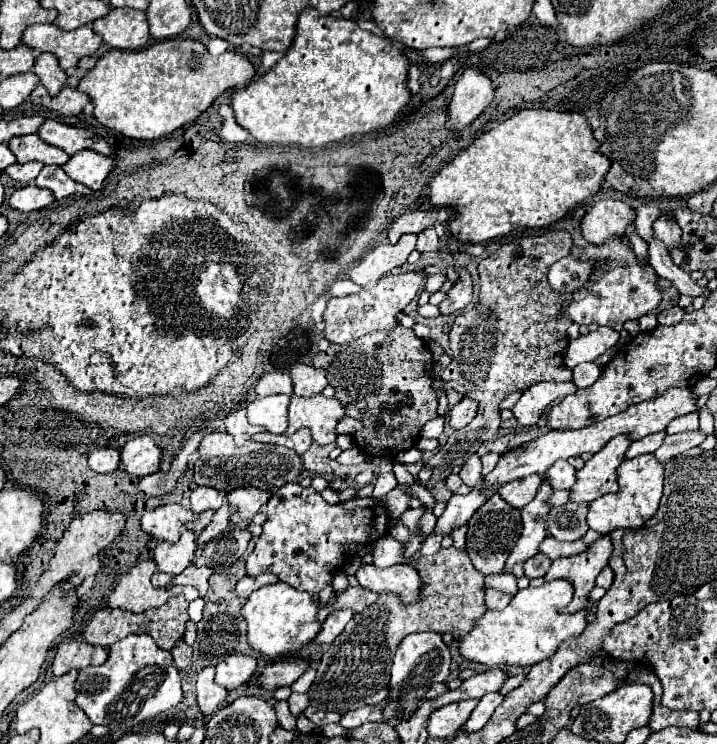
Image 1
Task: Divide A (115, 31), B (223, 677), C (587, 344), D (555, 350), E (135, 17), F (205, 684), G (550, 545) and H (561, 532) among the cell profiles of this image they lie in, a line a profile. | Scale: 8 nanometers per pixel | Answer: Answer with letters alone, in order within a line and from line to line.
A E
B
C
D
F
G
H

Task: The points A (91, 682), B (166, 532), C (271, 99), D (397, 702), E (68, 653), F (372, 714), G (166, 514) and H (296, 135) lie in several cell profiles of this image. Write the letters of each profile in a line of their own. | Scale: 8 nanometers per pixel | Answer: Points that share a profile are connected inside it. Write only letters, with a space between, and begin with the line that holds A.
A
B G
C H
D
E
F

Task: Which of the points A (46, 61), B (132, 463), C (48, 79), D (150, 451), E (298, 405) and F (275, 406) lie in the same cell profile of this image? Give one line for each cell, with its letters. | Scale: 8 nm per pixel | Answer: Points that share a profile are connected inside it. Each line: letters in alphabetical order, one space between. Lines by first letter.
A C
B D
E
F

